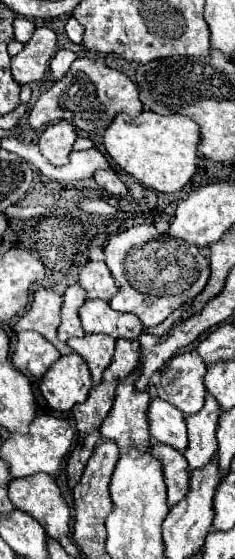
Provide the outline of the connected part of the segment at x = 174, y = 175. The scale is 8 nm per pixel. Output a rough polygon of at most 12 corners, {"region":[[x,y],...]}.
{"region":[[117,115],[105,149],[141,185],[181,191],[197,171],[191,117]]}

